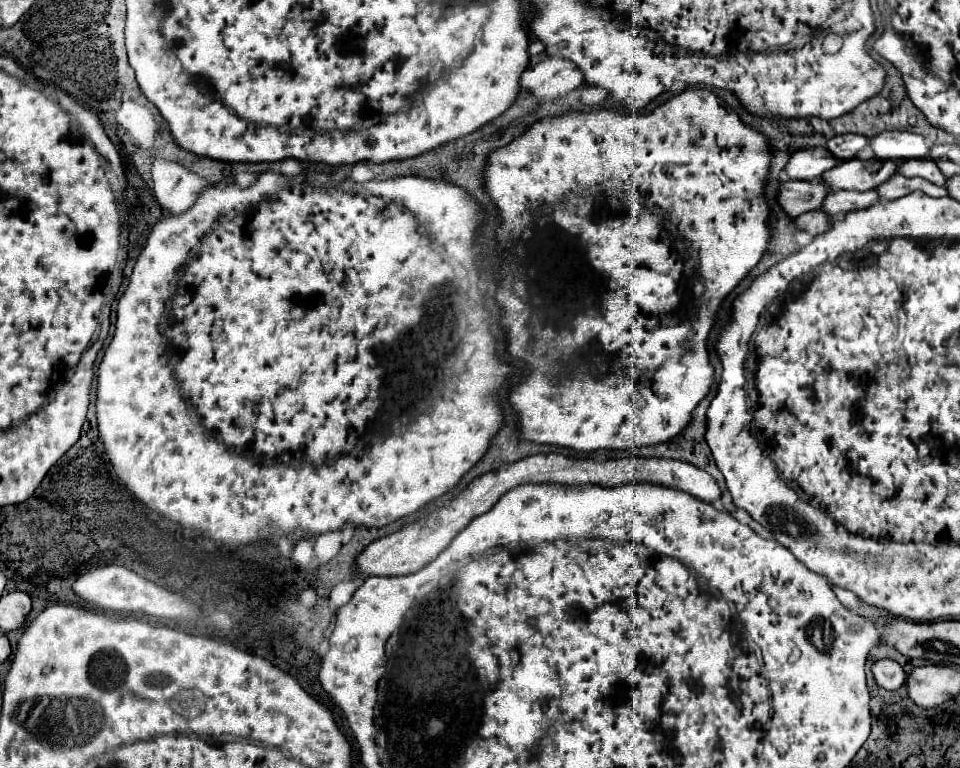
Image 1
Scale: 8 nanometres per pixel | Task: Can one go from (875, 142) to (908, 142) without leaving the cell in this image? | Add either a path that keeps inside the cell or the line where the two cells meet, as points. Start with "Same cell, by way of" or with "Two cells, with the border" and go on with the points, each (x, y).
Same cell, by way of (891, 146)

